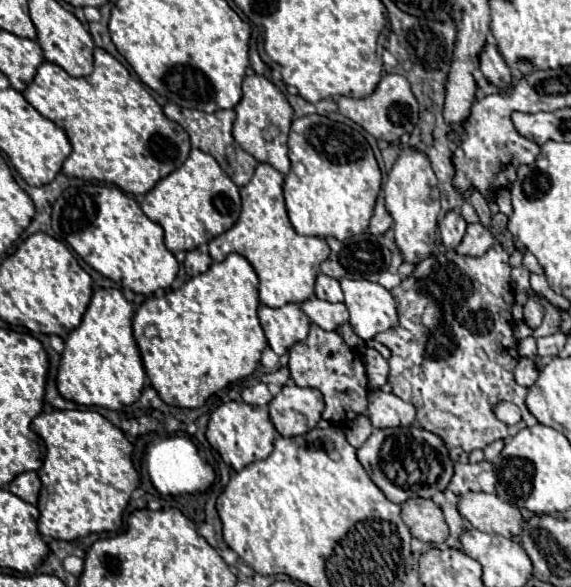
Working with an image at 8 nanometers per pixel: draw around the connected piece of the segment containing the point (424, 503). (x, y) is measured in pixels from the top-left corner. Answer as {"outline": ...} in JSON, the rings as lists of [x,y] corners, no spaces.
{"outline":[[[413,497],[401,503],[401,517],[405,525],[411,529],[411,535],[421,541],[443,543],[449,535],[445,517],[441,509],[423,497]]]}

